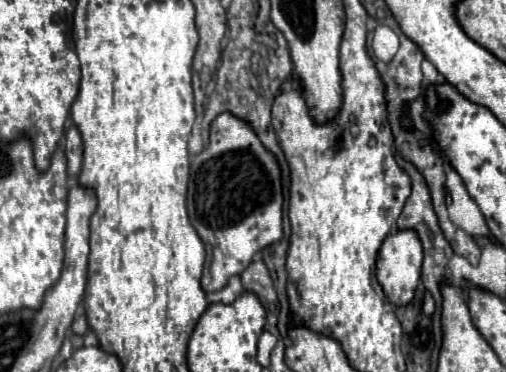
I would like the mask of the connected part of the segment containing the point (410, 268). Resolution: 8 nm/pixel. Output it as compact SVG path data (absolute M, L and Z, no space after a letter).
M397 230L395 234L387 236L387 240L379 250L379 258L381 260L377 260L377 280L387 300L395 306L409 304L415 296L415 288L421 276L421 262L423 262L423 248L417 234L413 230Z

